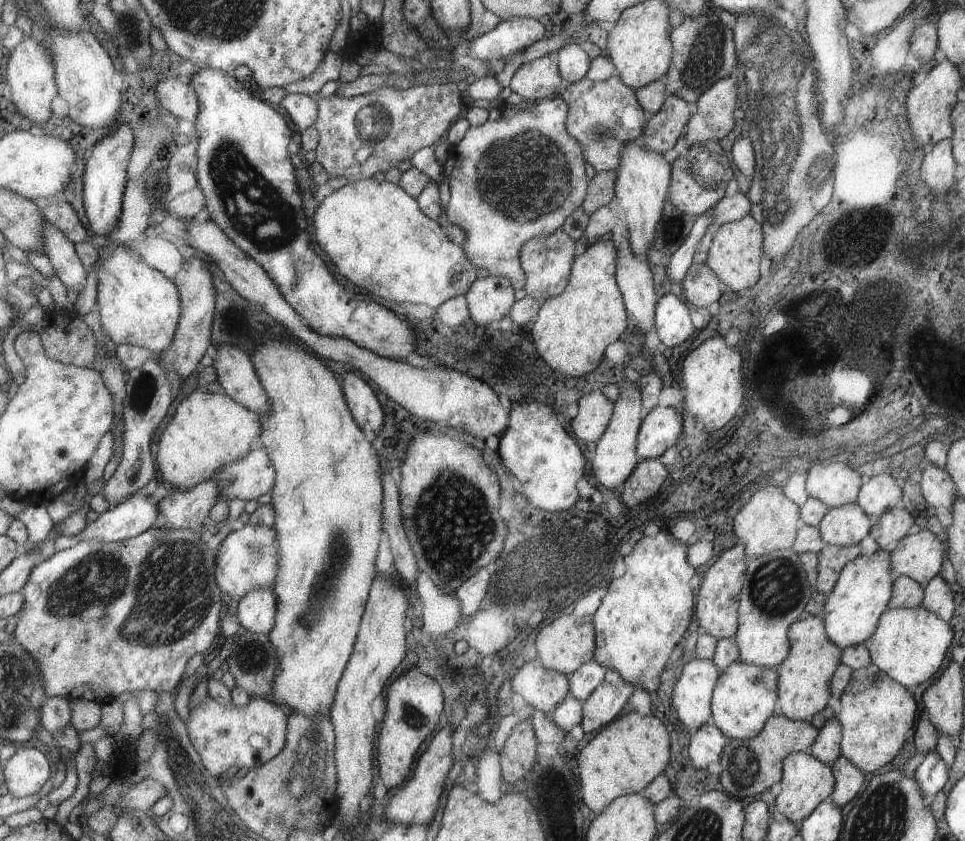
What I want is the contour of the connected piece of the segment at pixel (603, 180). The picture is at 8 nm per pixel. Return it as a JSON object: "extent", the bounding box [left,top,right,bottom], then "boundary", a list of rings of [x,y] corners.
{"extent":[583,172,619,216],"boundary":[[[591,172],[591,182],[589,182],[589,196],[583,204],[583,208],[593,216],[601,208],[613,202],[617,194],[617,176],[619,172]]]}

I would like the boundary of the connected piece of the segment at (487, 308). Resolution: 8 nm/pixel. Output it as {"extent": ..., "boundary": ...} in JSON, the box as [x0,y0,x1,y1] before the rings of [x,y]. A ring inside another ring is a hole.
{"extent":[467,276,517,326],"boundary":[[[499,276],[479,278],[467,294],[467,300],[471,306],[473,322],[481,326],[503,320],[503,316],[509,316],[517,304],[513,282]]]}

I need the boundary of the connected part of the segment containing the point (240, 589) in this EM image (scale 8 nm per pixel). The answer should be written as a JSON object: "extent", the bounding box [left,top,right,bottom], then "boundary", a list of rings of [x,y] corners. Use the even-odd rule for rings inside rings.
{"extent":[217,524,279,600],"boundary":[[[245,524],[243,530],[233,530],[221,544],[219,544],[219,558],[217,558],[217,582],[223,594],[243,600],[255,588],[275,588],[279,576],[279,546],[277,544],[277,528],[269,526],[255,526]]]}

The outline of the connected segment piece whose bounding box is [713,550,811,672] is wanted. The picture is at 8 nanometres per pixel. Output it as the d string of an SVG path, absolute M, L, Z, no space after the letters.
M793 550L769 552L753 558L745 568L745 588L739 596L739 628L733 638L721 640L715 664L723 672L733 662L743 662L759 668L775 668L789 656L789 626L801 620L803 606L809 600L811 584L803 568L801 556Z

